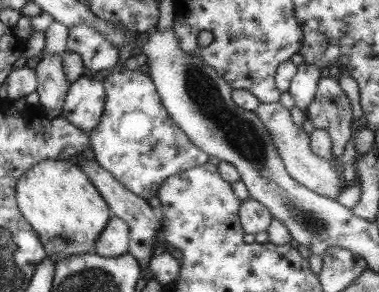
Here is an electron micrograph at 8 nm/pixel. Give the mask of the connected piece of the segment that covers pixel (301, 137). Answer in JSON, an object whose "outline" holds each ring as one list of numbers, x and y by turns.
{"outline":[[279,102,275,103,259,103,258,108,253,112,262,127,270,134,274,149,282,161,282,165,287,174,297,181,300,185,306,187,310,191,318,195,335,199,339,191,342,190,340,177,331,162,324,161,320,157,316,157,309,149,309,135,306,134,301,127,295,125,289,115,289,111,284,109]]}

